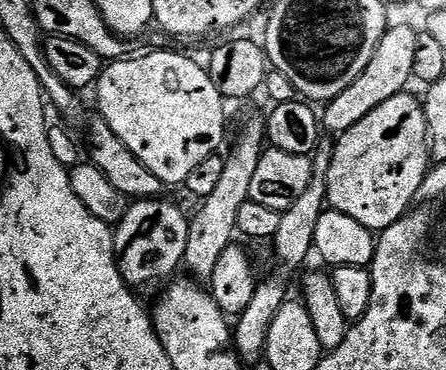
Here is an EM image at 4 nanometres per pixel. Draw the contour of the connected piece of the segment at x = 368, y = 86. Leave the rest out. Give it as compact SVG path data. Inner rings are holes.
M390 24L383 39L379 39L379 47L375 47L375 55L371 55L371 63L363 67L363 75L359 75L359 79L355 79L355 83L351 83L347 91L335 95L335 99L324 106L323 125L330 134L340 135L347 132L351 127L355 127L355 123L359 123L359 119L371 115L371 111L375 111L379 103L387 103L387 99L410 88L409 81L414 80L417 35L418 30L409 25Z

